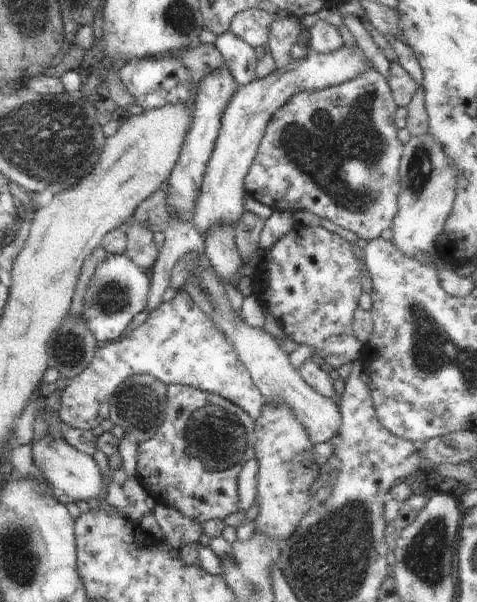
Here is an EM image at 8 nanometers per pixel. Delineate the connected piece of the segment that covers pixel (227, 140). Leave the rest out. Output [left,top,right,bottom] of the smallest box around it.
[193,43,374,237]

